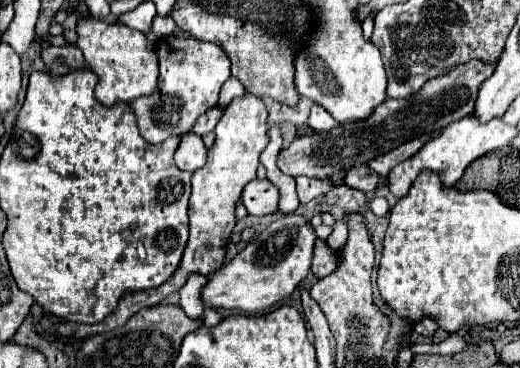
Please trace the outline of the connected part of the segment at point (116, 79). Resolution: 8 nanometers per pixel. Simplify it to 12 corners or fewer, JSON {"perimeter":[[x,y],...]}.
{"perimeter":[[95,16],[75,30],[103,106],[157,92],[157,48]]}

